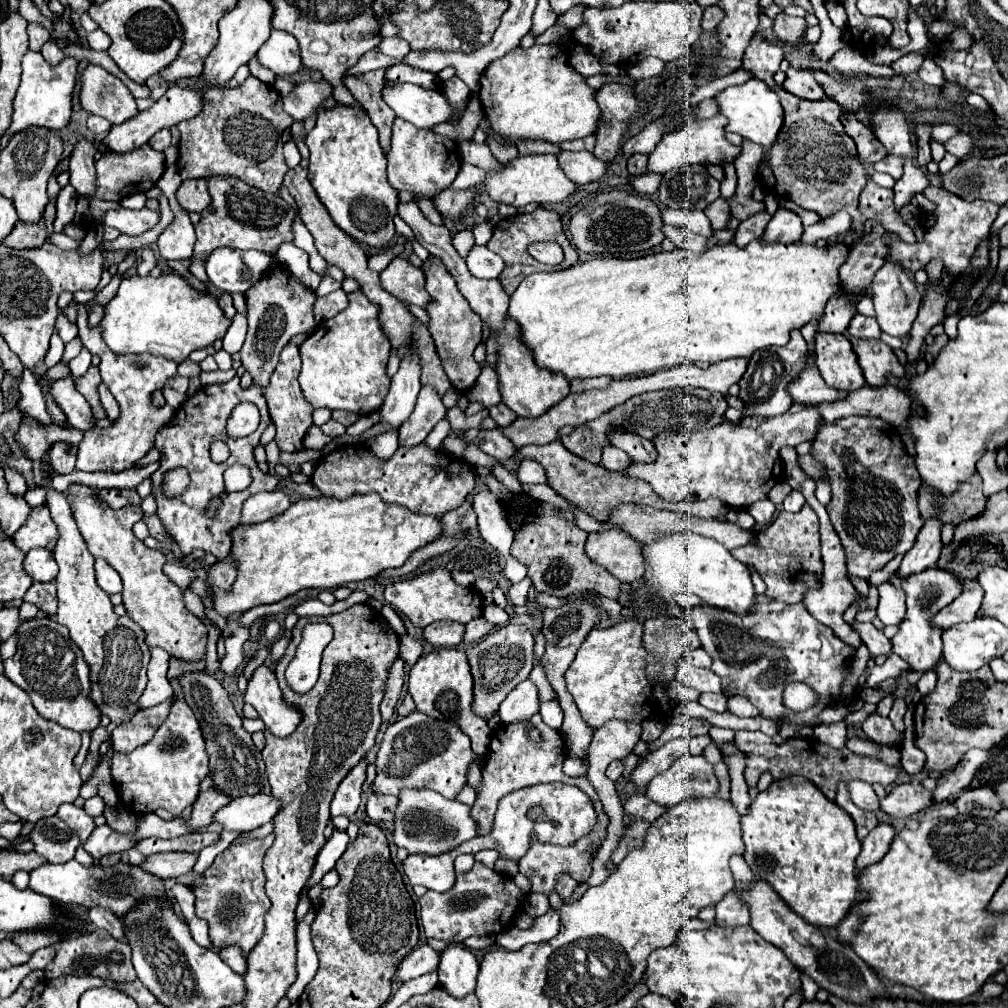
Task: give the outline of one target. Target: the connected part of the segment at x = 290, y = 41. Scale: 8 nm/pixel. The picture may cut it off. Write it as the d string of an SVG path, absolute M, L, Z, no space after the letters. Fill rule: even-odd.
M272 30L270 38L258 50L258 62L276 76L292 76L300 70L300 48L296 38L284 30Z

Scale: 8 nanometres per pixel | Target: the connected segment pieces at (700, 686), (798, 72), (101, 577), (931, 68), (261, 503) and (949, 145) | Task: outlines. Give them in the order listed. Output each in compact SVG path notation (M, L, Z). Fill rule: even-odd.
M680 658L676 662L676 678L674 680L688 688L696 688L700 692L720 692L722 690L720 676L716 676L708 668L696 668L696 666L688 664L688 660L684 660L684 658Z
M788 68L786 70L786 80L784 80L782 86L788 92L792 92L800 98L808 98L808 100L818 100L818 98L826 96L822 86L814 80L810 70L806 70L806 68Z
M96 558L96 582L98 586L108 592L108 594L116 594L122 592L122 580L116 574L116 570L102 558Z
M925 59L918 73L920 79L929 84L941 87L945 80L943 72L933 59Z
M282 490L262 492L262 494L256 494L256 496L250 496L244 502L240 524L256 524L256 522L270 520L274 516L284 514L290 508L290 504L292 504L290 496Z
M960 130L946 142L946 150L958 158L964 158L966 152L974 152L974 138L966 130Z

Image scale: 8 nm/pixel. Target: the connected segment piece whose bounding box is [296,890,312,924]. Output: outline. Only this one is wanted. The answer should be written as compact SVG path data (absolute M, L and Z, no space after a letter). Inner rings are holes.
M303 890L300 895L300 900L296 908L296 923L299 924L304 918L308 910L311 908L312 902L309 895Z

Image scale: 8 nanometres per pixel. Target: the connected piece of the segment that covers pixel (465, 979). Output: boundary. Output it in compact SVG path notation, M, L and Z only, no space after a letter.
M448 946L440 958L440 988L444 988L454 998L466 998L474 994L478 980L478 960L466 946Z

